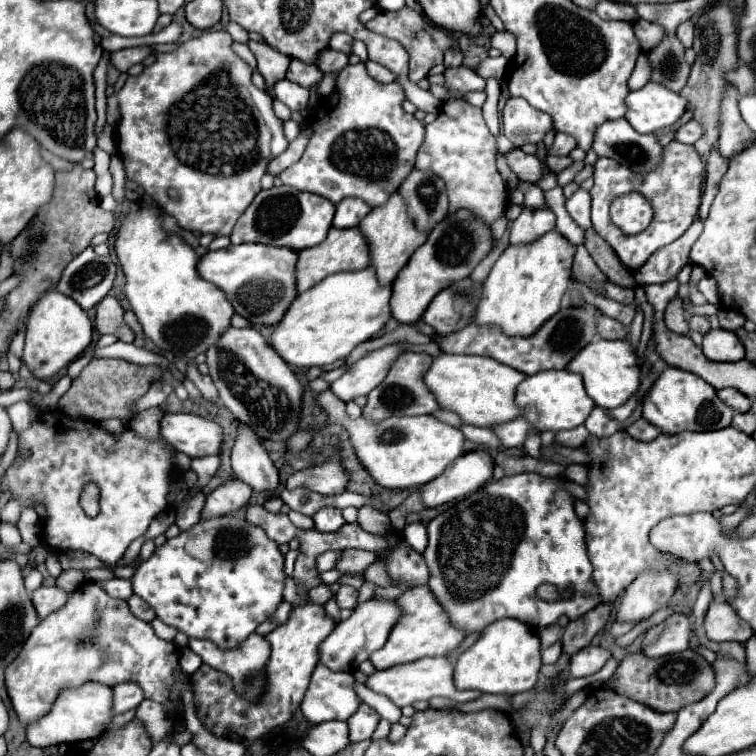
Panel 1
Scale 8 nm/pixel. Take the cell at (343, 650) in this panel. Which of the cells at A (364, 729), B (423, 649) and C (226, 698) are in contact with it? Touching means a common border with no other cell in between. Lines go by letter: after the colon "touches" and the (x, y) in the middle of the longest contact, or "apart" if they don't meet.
A: apart
B: touches (389, 631)
C: touches (322, 642)

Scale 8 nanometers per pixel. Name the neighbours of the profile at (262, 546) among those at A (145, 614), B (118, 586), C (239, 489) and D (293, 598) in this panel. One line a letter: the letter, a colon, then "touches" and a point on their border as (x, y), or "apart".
A: touches (146, 602)
B: touches (131, 586)
C: touches (219, 516)
D: touches (283, 587)

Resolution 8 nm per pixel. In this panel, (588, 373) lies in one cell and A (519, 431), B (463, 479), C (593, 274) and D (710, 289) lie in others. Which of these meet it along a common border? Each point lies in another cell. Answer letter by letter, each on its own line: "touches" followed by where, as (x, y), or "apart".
A: apart
B: apart
C: apart
D: apart

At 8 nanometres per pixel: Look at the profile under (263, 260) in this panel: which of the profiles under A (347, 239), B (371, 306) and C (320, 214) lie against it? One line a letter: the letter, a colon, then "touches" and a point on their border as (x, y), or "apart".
A: touches (294, 274)
B: touches (286, 312)
C: touches (266, 244)

